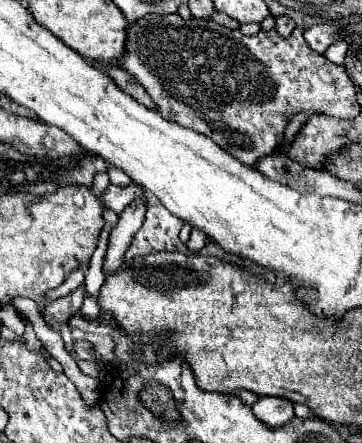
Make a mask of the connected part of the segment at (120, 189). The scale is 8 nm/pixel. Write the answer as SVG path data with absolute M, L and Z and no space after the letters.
M109 184L109 188L101 194L101 200L107 208L111 208L113 212L121 214L125 208L127 208L127 202L131 202L131 198L141 198L143 196L143 190L139 186L115 186L115 184Z

